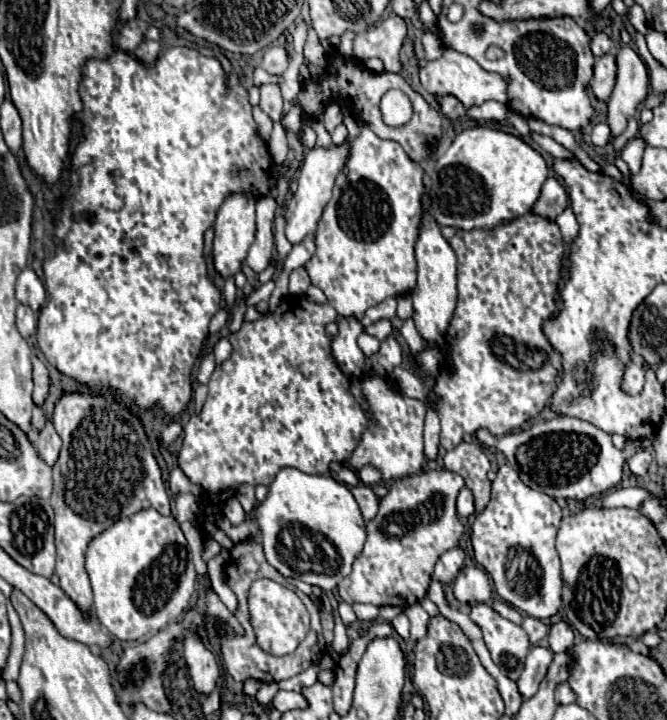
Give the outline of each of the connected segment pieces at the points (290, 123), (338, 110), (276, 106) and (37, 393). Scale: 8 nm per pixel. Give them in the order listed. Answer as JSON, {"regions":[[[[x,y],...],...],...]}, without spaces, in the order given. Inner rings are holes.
{"regions":[[[[292,105],[292,109],[290,109],[290,113],[288,115],[284,115],[280,121],[282,121],[282,125],[288,129],[288,131],[298,131],[300,129],[300,117],[302,117],[302,109],[298,107],[298,105]]],[[[328,103],[326,109],[324,109],[324,125],[328,131],[332,131],[336,125],[342,123],[342,113],[344,113],[344,107],[340,107],[338,103]]],[[[276,83],[260,85],[260,107],[272,117],[272,121],[278,121],[282,117],[280,85],[276,85]]],[[[32,357],[32,367],[34,367],[34,403],[42,405],[48,393],[48,369],[44,367],[44,363],[40,363],[40,359]]]]}

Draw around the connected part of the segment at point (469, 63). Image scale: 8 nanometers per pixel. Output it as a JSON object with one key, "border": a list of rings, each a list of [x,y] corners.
{"border":[[[446,49],[444,55],[436,61],[426,63],[420,69],[420,81],[424,85],[424,89],[432,95],[444,95],[444,93],[452,93],[454,97],[458,97],[466,107],[472,105],[482,105],[484,101],[500,101],[506,103],[508,101],[508,79],[504,79],[498,73],[490,73],[484,71],[472,57],[458,53],[454,49]]]}

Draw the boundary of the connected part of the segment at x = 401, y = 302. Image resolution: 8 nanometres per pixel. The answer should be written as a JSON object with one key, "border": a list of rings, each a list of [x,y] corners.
{"border":[[[406,293],[406,295],[400,295],[398,297],[398,311],[396,311],[396,317],[398,319],[410,319],[412,317],[412,299],[410,299],[410,295]]]}

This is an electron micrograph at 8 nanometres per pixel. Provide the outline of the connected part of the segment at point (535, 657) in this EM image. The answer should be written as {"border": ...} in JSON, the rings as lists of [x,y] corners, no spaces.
{"border":[[[532,647],[530,649],[530,653],[526,657],[526,667],[518,679],[518,691],[522,695],[522,701],[528,701],[536,693],[540,681],[546,677],[550,661],[552,661],[550,649],[546,649],[546,647]]]}

